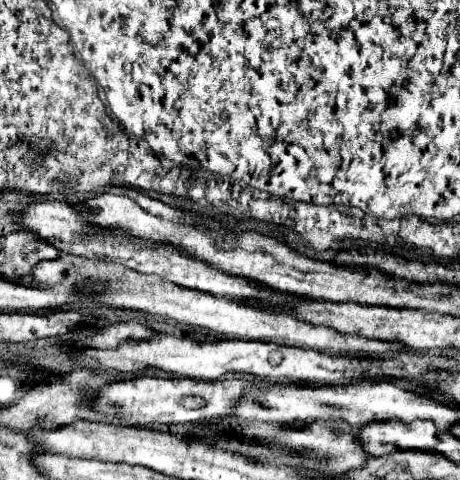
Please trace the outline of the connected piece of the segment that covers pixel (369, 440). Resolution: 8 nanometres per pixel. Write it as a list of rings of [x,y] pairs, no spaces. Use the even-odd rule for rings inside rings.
[[[401,420],[371,422],[361,430],[359,440],[371,456],[397,454],[403,450],[427,450],[439,444],[437,426],[433,422],[403,424]]]

